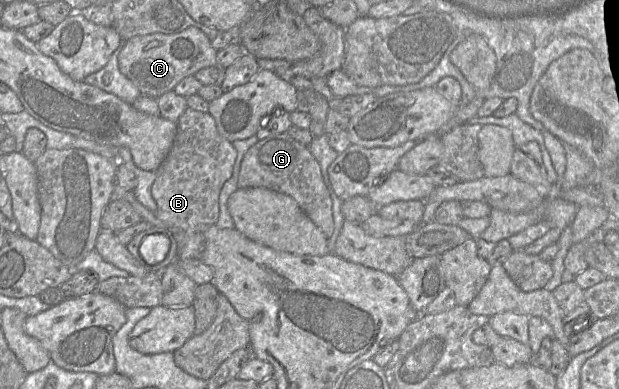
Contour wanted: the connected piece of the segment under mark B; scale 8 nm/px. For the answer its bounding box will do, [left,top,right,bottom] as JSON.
[151,107,236,231]

